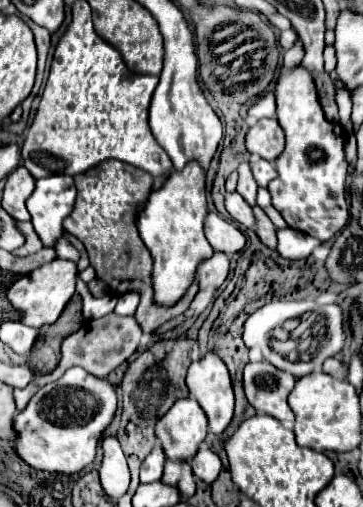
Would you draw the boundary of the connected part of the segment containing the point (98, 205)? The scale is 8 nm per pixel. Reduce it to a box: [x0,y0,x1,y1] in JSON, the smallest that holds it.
[63,160,199,334]

